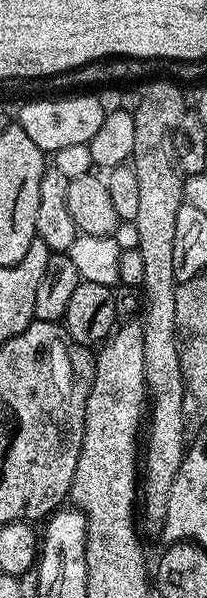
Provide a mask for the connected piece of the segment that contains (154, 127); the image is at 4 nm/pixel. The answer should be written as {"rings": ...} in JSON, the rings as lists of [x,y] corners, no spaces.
{"rings":[[[150,80],[145,83],[146,91],[142,94],[142,99],[138,102],[138,107],[133,107],[134,123],[136,124],[136,144],[132,155],[132,169],[136,176],[137,187],[140,190],[139,211],[136,218],[133,220],[136,228],[140,232],[140,244],[138,252],[141,259],[144,260],[144,278],[141,285],[143,291],[146,290],[146,318],[141,319],[142,331],[144,332],[144,368],[146,369],[146,386],[148,389],[148,430],[150,426],[150,439],[145,439],[144,442],[144,506],[146,502],[146,522],[150,525],[150,530],[154,536],[161,535],[162,525],[164,524],[164,514],[168,512],[168,496],[172,493],[172,484],[176,480],[176,476],[180,472],[180,464],[182,458],[186,454],[188,445],[188,434],[186,438],[186,402],[188,403],[188,391],[186,381],[184,380],[184,372],[180,368],[180,356],[178,355],[178,329],[176,328],[176,300],[174,292],[176,283],[174,280],[174,265],[172,264],[172,248],[176,240],[176,212],[180,212],[180,208],[184,204],[184,178],[178,168],[178,161],[174,158],[174,133],[176,132],[176,124],[180,124],[180,116],[184,116],[188,109],[186,98],[182,95],[182,90],[174,82],[154,82]]]}

